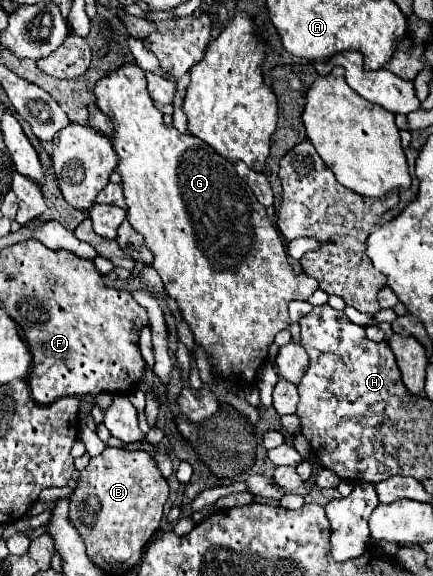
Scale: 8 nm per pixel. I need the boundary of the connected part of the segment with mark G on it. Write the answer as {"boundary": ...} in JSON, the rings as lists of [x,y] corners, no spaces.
{"boundary":[[[124,65],[112,73],[108,73],[104,79],[98,81],[96,85],[96,103],[102,109],[102,113],[106,113],[112,123],[114,123],[114,151],[120,157],[118,163],[118,173],[124,177],[124,195],[126,195],[126,203],[128,203],[128,221],[132,223],[132,227],[144,235],[146,245],[150,247],[150,251],[154,253],[154,263],[152,267],[158,271],[166,293],[178,303],[180,307],[180,315],[182,319],[190,325],[192,333],[194,333],[194,341],[196,345],[202,345],[206,353],[210,353],[210,363],[212,363],[212,377],[214,381],[234,381],[238,385],[248,385],[256,381],[256,375],[260,371],[260,367],[266,363],[268,359],[268,345],[274,341],[276,333],[282,329],[290,327],[290,317],[288,317],[288,303],[294,299],[306,299],[308,295],[312,295],[318,289],[318,283],[314,283],[314,279],[306,277],[304,273],[300,273],[298,277],[294,275],[290,263],[288,263],[288,255],[284,249],[284,243],[278,235],[278,231],[272,227],[266,209],[256,201],[252,189],[236,175],[236,169],[230,161],[226,161],[224,157],[220,157],[212,147],[208,147],[202,139],[198,137],[188,137],[176,129],[168,129],[164,125],[162,113],[154,107],[148,91],[146,91],[146,77],[144,71],[138,65]]]}

